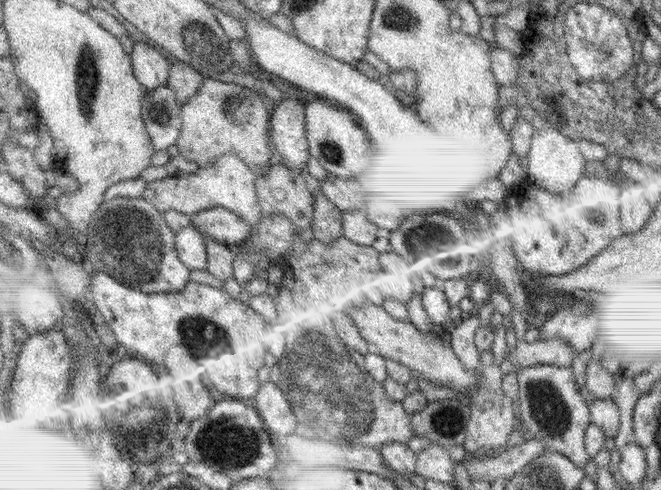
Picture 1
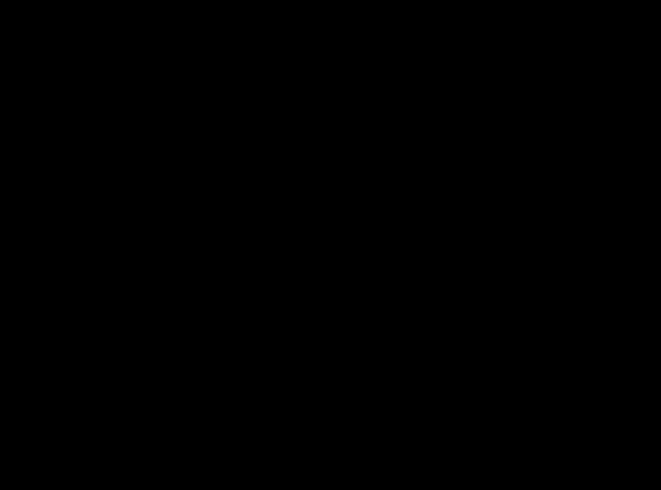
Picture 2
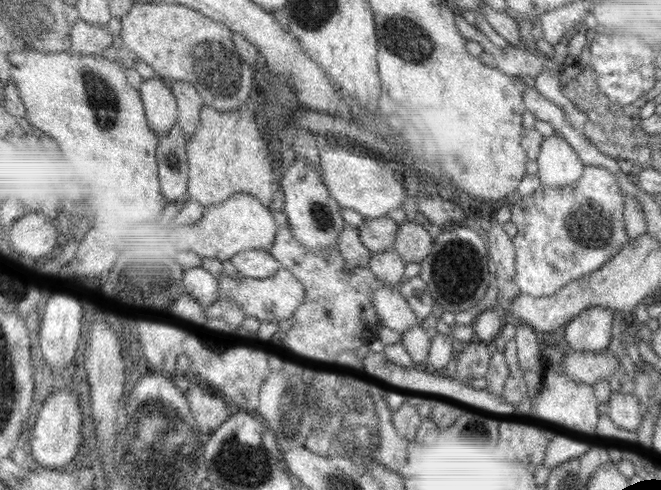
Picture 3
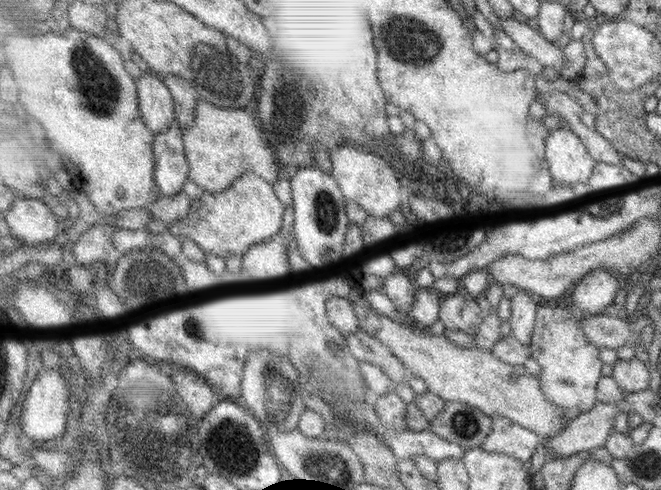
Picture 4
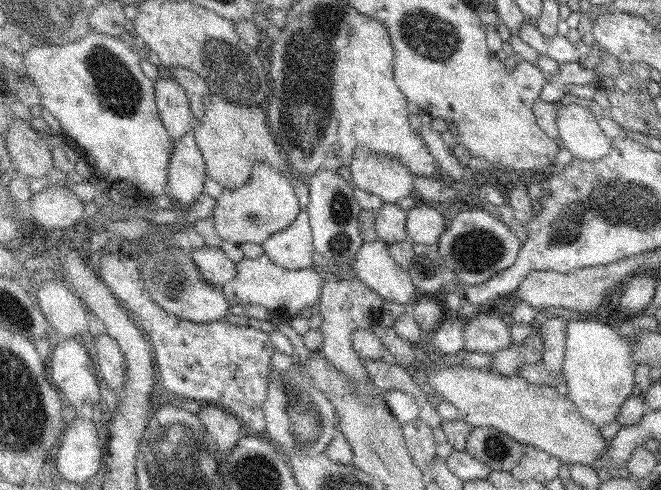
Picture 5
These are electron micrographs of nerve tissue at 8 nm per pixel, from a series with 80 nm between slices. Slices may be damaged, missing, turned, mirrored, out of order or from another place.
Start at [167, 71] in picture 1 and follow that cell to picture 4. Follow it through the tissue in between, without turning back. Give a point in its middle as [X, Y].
[157, 106]

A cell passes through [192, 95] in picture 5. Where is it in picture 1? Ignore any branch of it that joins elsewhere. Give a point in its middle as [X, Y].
[185, 81]

